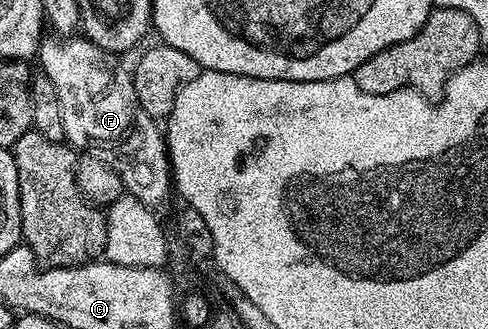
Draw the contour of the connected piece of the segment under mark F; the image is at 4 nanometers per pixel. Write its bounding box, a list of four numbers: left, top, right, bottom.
[37,34,171,210]

